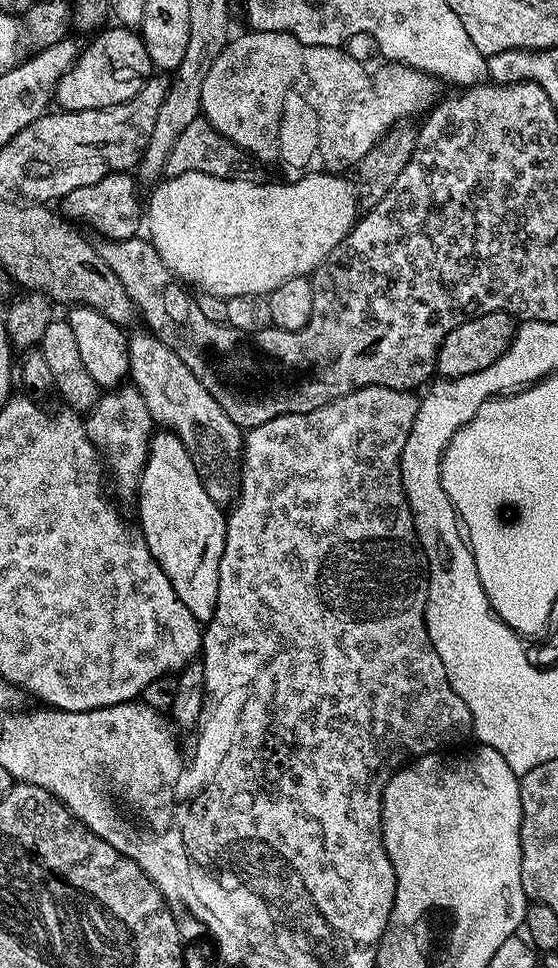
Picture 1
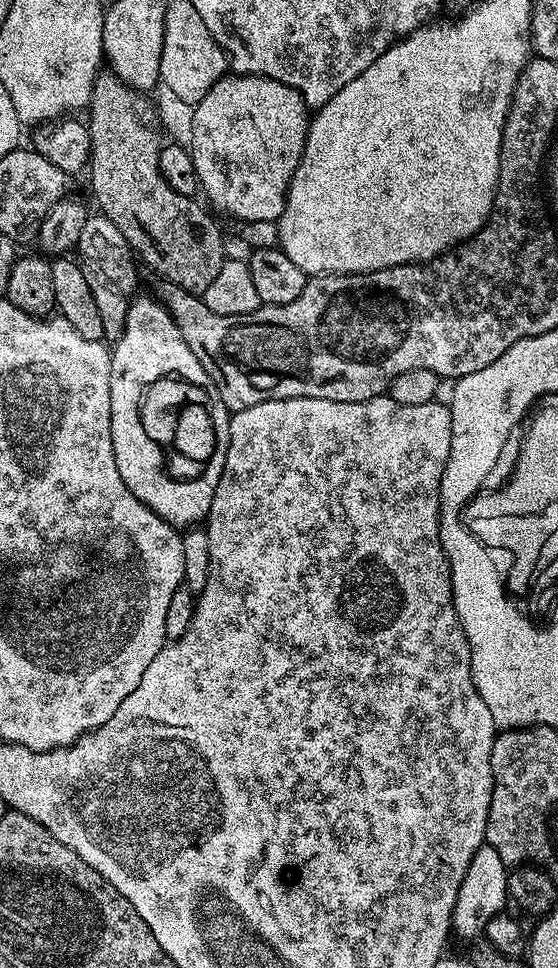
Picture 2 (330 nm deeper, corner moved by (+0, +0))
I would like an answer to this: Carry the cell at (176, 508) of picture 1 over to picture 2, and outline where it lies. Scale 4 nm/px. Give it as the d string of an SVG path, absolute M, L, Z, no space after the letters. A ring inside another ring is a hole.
M137 295L128 305L126 314L126 324L122 334L111 345L110 351L112 361L110 362L110 434L112 435L112 445L114 446L114 462L118 466L118 474L122 474L122 482L154 514L158 514L167 524L184 530L189 526L196 526L207 517L210 510L210 502L214 502L214 490L218 490L218 478L222 478L222 466L226 466L226 450L228 449L228 439L230 438L230 410L222 402L222 398L216 392L214 382L206 370L202 370L202 362L194 358L194 350L186 346L182 338L182 330L174 322L168 309L164 307L159 299L151 300L148 296Z

